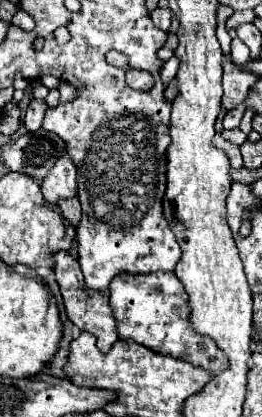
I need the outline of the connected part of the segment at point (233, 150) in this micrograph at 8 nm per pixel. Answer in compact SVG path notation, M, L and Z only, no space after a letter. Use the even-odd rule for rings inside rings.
M217 133L215 137L213 137L213 145L217 147L217 149L221 149L221 151L225 151L227 155L229 155L229 161L231 161L231 167L241 167L243 165L243 161L241 161L241 153L239 153L239 147L237 145L233 145L233 143L229 143L229 141L225 141L225 139L221 139L221 135Z

